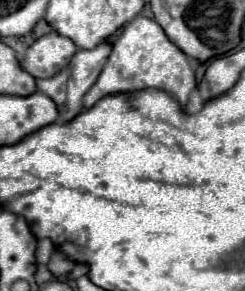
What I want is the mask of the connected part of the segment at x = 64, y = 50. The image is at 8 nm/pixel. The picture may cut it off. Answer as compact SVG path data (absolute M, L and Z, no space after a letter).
M51 31L27 49L21 63L25 63L25 71L29 71L33 77L53 77L57 71L61 71L61 67L65 67L65 63L69 63L75 51L77 47L71 39Z

